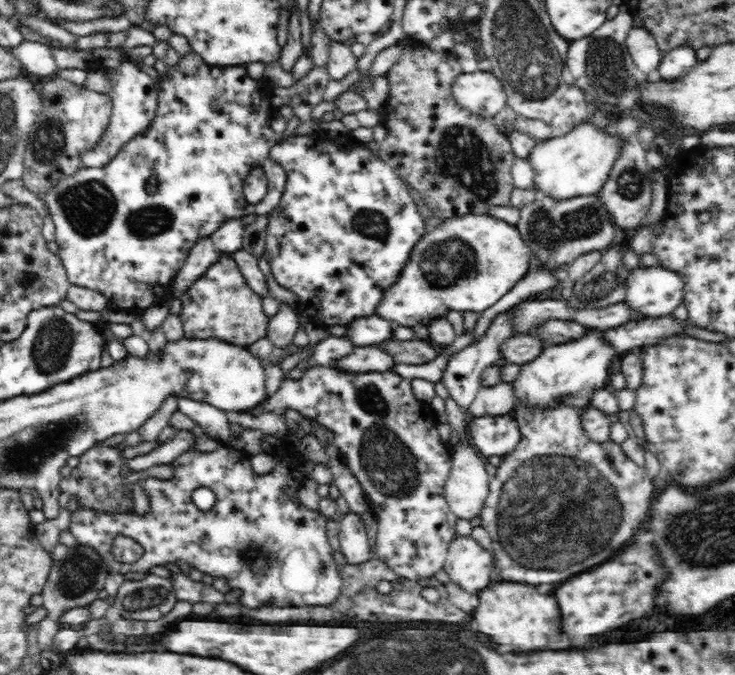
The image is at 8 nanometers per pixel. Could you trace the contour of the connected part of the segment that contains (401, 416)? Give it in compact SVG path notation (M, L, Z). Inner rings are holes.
M334 367L310 368L310 370L304 371L304 376L302 376L300 380L283 380L280 389L275 394L270 395L268 400L260 403L255 410L252 410L250 413L252 415L264 412L280 413L288 408L297 410L308 419L318 421L332 432L334 437L332 443L337 446L346 466L348 466L348 469L350 469L352 474L358 479L362 489L364 489L365 495L373 505L372 512L375 513L378 519L378 532L372 543L373 549L376 549L376 558L383 560L397 575L410 580L434 577L434 574L443 568L449 544L457 536L455 526L458 517L451 511L443 495L446 481L453 466L453 454L450 454L448 446L438 438L438 434L432 434L432 436L430 436L430 434L420 434L420 426L422 426L422 424L418 424L416 420L420 420L422 404L416 399L410 381L406 378L401 378L391 370L386 372L344 372Z

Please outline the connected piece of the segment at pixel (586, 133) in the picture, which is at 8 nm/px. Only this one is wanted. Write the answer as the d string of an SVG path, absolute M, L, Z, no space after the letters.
M580 124L573 131L536 144L527 156L532 167L534 187L542 195L557 199L598 194L607 182L624 141L612 130L604 133L592 124Z

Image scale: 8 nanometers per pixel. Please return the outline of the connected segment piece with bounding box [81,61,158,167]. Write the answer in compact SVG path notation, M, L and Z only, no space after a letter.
M124 61L118 68L98 68L87 72L84 87L112 97L110 124L100 140L81 156L84 167L103 167L133 136L143 133L154 120L158 106L157 89L152 77L141 71L132 62Z

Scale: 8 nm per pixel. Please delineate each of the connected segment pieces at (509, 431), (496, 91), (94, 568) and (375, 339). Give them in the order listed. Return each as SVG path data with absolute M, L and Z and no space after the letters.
M510 414L474 417L467 424L467 434L483 458L508 456L520 440L517 421Z
M490 70L462 73L452 84L452 95L458 105L473 115L496 117L507 106L506 91Z
M58 543L53 548L51 557L53 563L41 594L48 618L59 620L60 616L71 608L86 607L97 600L98 592L104 589L105 580L111 572L100 557L100 553L88 545L76 544L71 547L64 543Z
M371 315L360 317L350 322L351 328L348 330L349 341L357 348L375 346L393 339L393 324L386 317Z

